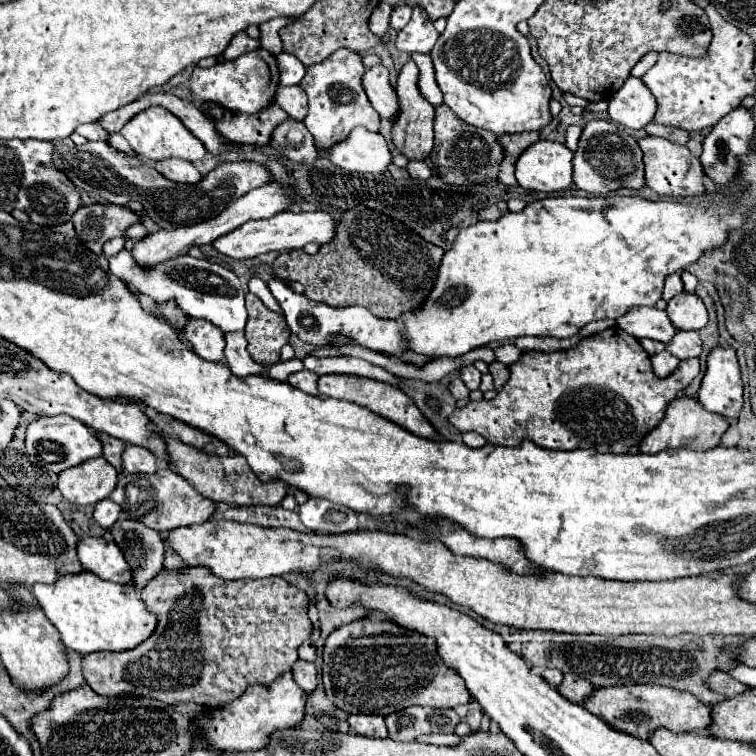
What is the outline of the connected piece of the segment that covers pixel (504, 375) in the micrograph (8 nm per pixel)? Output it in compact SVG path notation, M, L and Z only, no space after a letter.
M491 362L489 364L489 372L491 372L491 376L493 376L493 382L495 382L495 390L499 392L501 388L503 388L503 384L507 382L507 378L509 378L509 368L505 366L505 364L501 364L501 362Z

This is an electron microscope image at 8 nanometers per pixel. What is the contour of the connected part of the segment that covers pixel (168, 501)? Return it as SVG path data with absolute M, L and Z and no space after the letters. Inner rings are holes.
M159 466L159 470L151 476L145 476L145 474L119 476L117 488L111 492L109 498L121 506L121 510L127 518L139 520L145 526L155 528L157 532L171 532L173 528L179 528L179 526L201 524L201 522L209 520L209 516L215 512L215 502L201 496L185 478L181 478L169 466Z

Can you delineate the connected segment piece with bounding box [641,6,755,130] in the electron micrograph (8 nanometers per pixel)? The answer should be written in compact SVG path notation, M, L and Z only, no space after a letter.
M707 6L705 14L709 16L709 24L713 30L713 40L705 56L689 58L671 52L659 52L657 64L641 76L641 80L657 98L659 108L655 114L655 122L659 124L683 130L711 128L755 90L753 40L737 26L723 20L713 6Z

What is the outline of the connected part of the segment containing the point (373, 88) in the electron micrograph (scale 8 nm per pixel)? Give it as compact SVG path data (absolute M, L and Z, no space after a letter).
M377 64L367 68L361 80L361 86L373 104L373 108L381 114L381 118L393 120L397 114L397 94L389 84L389 72L385 66Z

